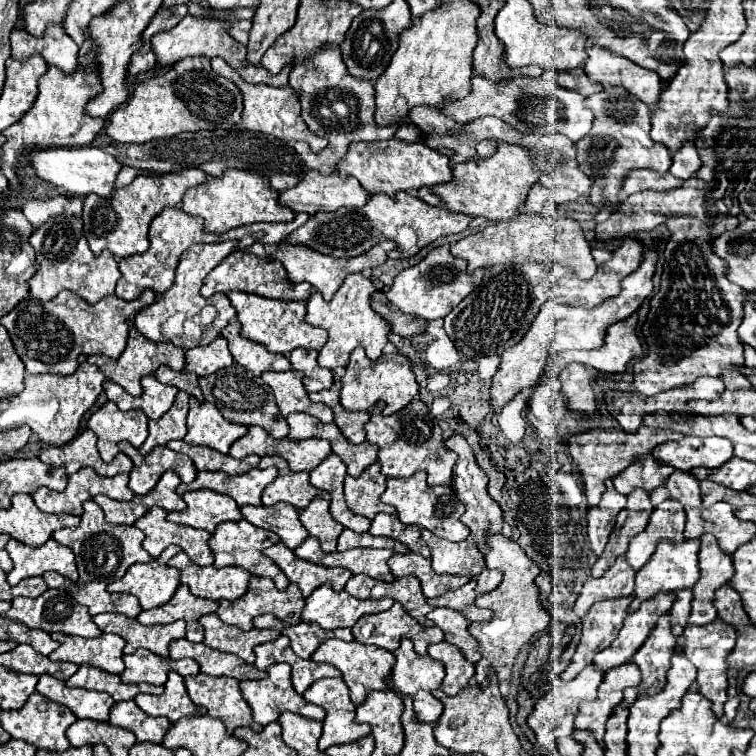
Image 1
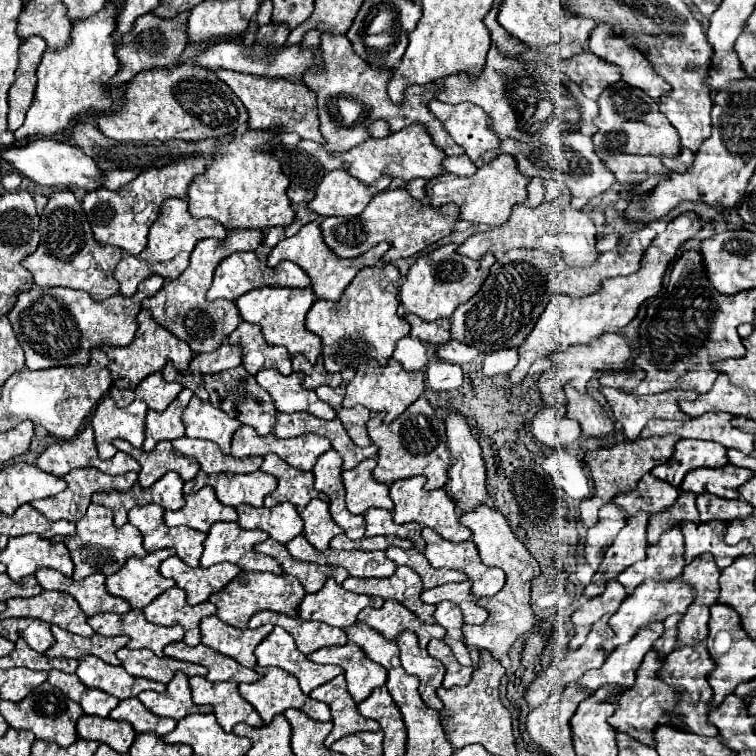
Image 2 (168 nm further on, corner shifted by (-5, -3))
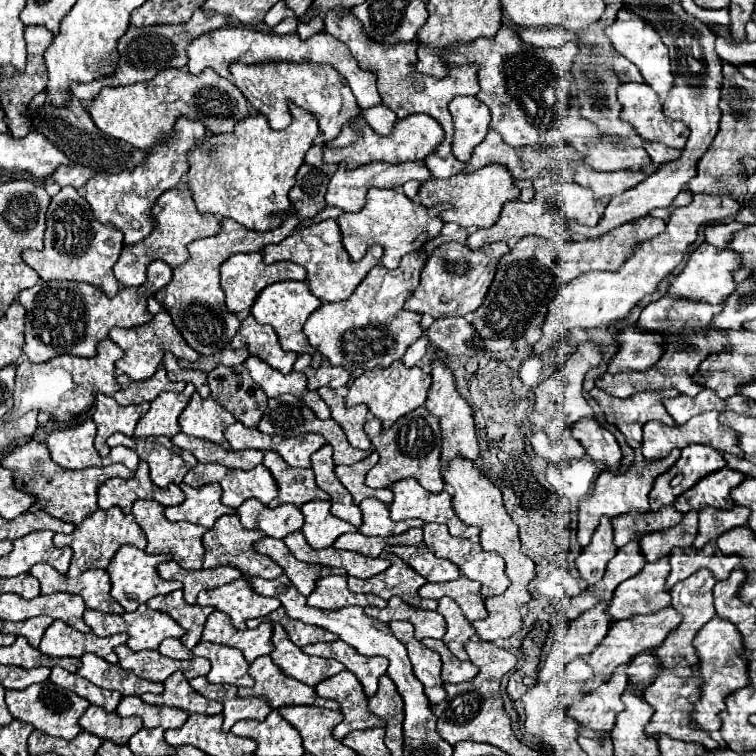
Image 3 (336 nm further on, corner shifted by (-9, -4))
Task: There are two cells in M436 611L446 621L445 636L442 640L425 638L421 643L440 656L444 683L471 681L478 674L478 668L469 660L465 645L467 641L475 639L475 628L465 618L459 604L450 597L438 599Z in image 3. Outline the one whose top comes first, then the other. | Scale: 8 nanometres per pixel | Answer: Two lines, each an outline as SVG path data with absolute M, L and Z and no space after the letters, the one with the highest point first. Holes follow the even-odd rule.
M450 597L438 599L438 609L436 611L444 617L446 621L446 632L442 641L445 642L447 648L460 661L469 660L469 656L465 651L467 641L475 639L475 628L465 618L461 607Z
M425 638L421 643L435 651L442 661L442 681L444 683L458 684L471 681L478 674L478 668L472 661L460 661L440 639Z

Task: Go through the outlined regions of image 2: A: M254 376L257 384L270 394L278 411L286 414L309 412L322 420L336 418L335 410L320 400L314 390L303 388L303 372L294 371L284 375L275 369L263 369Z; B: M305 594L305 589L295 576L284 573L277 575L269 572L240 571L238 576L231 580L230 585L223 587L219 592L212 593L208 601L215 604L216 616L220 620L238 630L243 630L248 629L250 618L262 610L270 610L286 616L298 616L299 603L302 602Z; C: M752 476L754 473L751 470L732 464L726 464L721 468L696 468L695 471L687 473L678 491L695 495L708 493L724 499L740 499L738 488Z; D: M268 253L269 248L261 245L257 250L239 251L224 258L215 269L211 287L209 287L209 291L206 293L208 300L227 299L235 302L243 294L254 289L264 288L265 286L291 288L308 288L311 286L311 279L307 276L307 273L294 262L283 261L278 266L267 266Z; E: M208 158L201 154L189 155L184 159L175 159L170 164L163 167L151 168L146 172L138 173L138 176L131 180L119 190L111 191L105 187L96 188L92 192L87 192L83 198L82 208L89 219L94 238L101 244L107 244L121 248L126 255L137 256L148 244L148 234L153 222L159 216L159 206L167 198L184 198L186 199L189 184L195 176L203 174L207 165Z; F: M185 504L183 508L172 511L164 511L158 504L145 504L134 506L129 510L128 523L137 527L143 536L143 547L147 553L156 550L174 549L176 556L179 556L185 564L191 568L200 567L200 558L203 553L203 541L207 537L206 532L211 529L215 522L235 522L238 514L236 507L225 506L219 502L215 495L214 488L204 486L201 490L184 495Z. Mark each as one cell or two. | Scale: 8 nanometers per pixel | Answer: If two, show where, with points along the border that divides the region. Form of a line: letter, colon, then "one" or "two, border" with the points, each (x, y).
A: one
B: one
C: one
D: one
E: one
F: two, border (164, 511), (162, 519), (166, 525), (186, 525), (205, 533)

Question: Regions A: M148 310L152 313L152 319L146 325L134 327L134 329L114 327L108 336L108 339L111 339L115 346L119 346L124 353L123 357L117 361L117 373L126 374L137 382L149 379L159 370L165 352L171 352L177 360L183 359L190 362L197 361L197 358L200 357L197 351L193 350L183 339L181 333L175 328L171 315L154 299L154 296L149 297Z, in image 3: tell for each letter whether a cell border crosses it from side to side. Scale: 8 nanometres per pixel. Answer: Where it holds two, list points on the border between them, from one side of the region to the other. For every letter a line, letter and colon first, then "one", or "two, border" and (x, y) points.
A: one

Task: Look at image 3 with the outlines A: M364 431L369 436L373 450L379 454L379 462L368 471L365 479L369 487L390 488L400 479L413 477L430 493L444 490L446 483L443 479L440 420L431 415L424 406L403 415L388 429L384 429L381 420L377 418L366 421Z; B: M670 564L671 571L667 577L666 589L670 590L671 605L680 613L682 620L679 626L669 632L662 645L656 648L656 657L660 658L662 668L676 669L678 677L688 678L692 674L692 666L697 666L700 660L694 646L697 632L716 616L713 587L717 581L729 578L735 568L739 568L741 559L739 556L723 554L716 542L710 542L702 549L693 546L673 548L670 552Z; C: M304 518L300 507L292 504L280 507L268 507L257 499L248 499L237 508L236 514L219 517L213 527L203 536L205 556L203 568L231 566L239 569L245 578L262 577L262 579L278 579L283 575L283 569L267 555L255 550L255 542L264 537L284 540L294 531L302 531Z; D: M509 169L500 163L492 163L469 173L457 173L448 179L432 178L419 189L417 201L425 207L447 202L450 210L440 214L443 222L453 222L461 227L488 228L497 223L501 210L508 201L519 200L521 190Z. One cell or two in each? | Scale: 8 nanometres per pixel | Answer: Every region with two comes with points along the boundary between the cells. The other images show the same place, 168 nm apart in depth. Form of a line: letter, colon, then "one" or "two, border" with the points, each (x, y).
A: one
B: two, border (717, 580), (705, 567), (702, 567), (679, 580), (670, 590)
C: two, border (237, 513), (239, 522), (245, 528), (258, 529), (265, 536)
D: one

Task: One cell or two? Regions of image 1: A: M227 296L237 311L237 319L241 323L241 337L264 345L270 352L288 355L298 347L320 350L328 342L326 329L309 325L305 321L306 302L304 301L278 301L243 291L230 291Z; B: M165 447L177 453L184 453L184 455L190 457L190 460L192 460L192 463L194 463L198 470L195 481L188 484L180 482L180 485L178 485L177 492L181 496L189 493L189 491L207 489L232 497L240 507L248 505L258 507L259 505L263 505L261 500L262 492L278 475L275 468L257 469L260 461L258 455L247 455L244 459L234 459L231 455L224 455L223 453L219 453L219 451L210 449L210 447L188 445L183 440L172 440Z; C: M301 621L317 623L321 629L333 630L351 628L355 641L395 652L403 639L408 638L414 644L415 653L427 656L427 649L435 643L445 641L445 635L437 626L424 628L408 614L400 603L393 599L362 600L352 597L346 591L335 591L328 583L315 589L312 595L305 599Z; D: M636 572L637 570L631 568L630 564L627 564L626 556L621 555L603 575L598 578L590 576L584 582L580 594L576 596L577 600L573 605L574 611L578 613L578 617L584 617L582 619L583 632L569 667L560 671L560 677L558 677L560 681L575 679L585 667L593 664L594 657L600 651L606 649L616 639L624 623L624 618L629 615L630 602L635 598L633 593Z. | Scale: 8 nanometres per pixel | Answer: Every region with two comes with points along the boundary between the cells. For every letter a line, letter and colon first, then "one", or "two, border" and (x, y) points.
A: one
B: two, border (256, 468), (251, 468), (240, 474), (230, 474), (221, 470), (202, 469), (198, 471)
C: two, border (394, 602), (390, 608), (380, 612), (364, 614), (351, 628)
D: two, border (633, 594), (597, 601), (585, 613), (584, 617)

